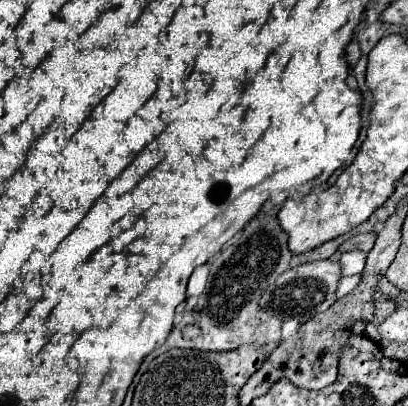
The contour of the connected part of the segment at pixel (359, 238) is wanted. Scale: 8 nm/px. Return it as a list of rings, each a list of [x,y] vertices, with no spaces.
[[[363,233],[363,235],[355,235],[351,239],[347,239],[341,247],[339,247],[339,253],[345,253],[345,251],[365,251],[369,253],[373,249],[373,243],[375,243],[375,237],[373,233]]]

